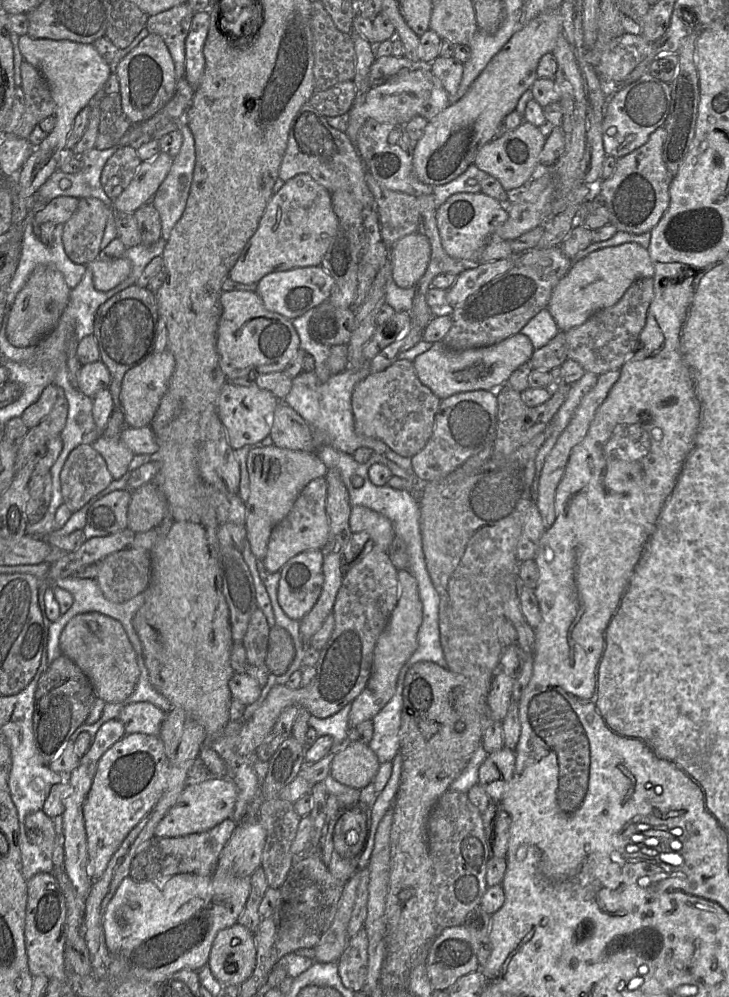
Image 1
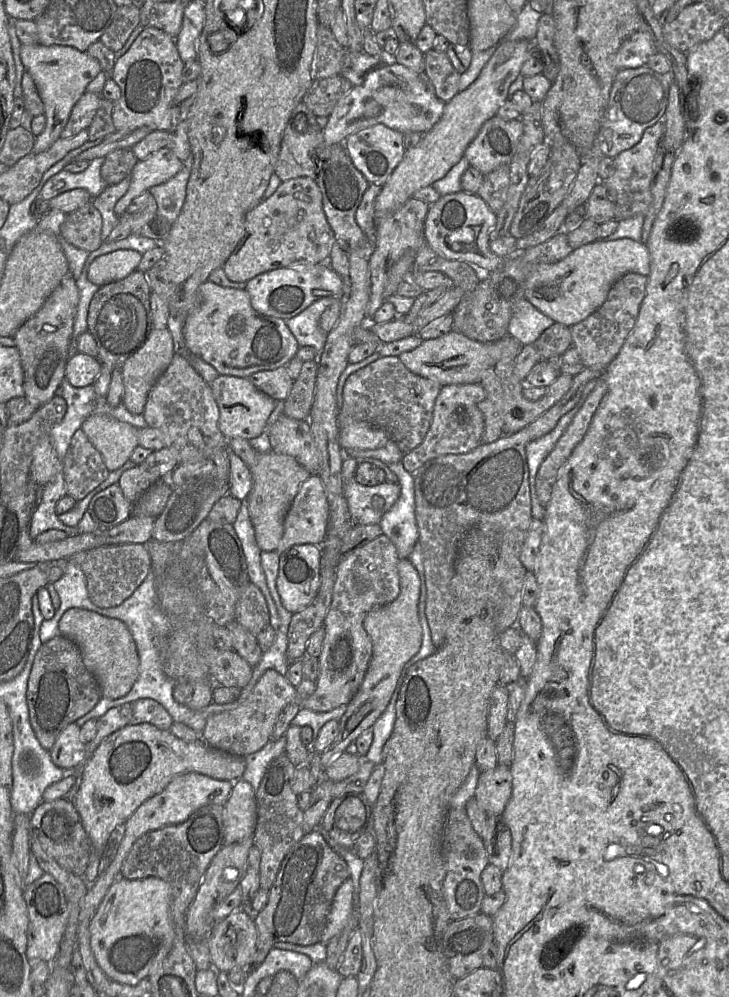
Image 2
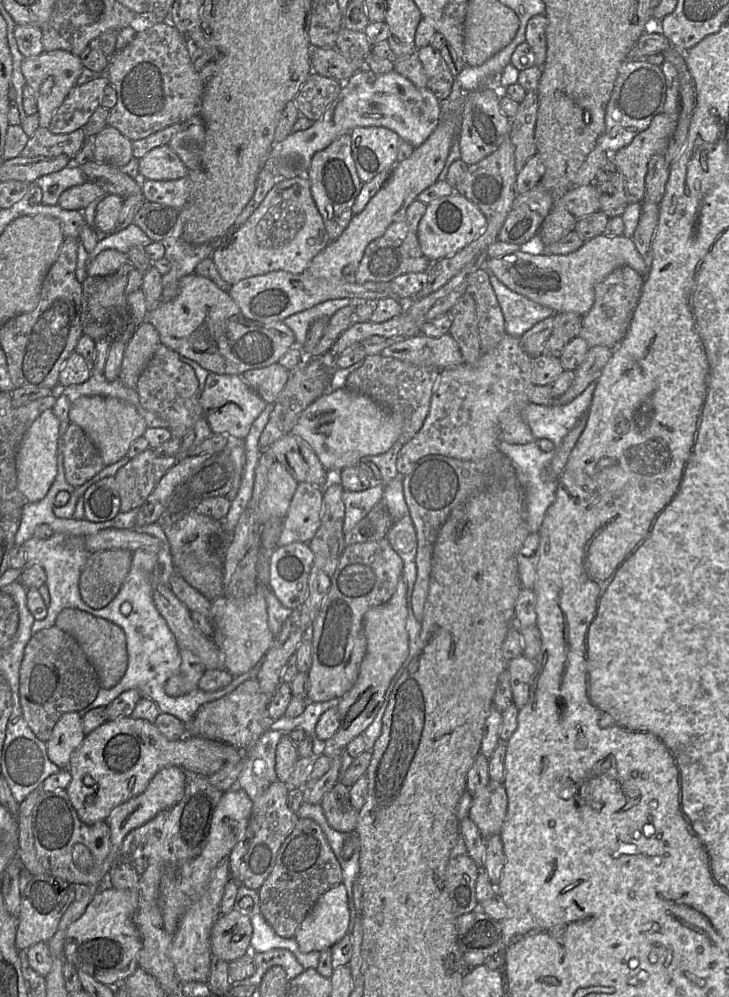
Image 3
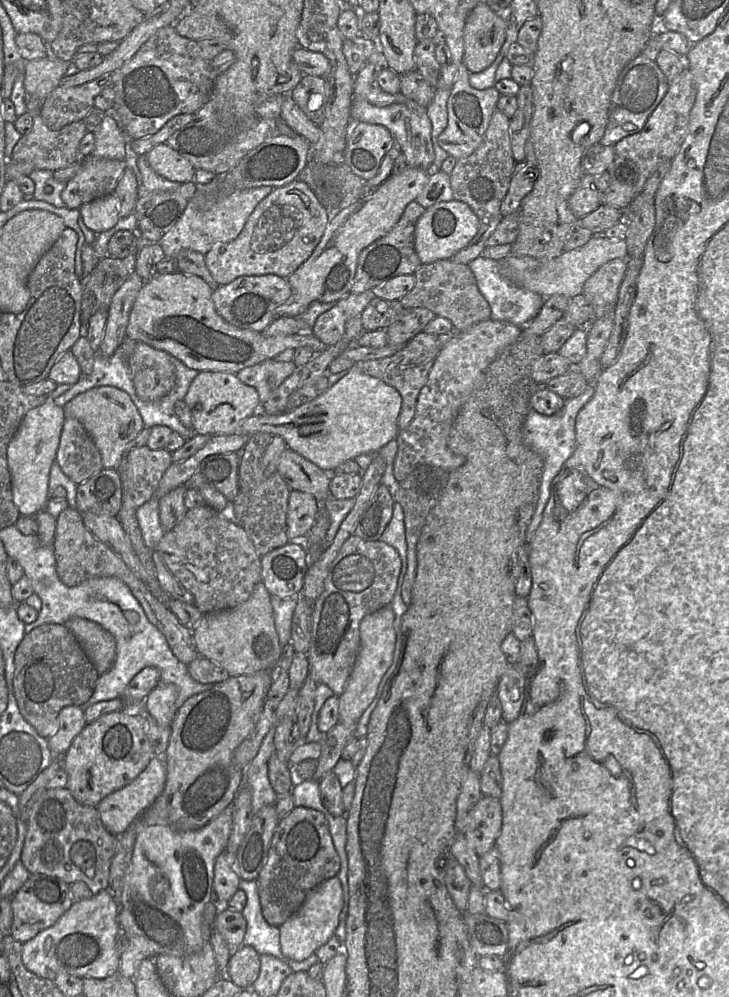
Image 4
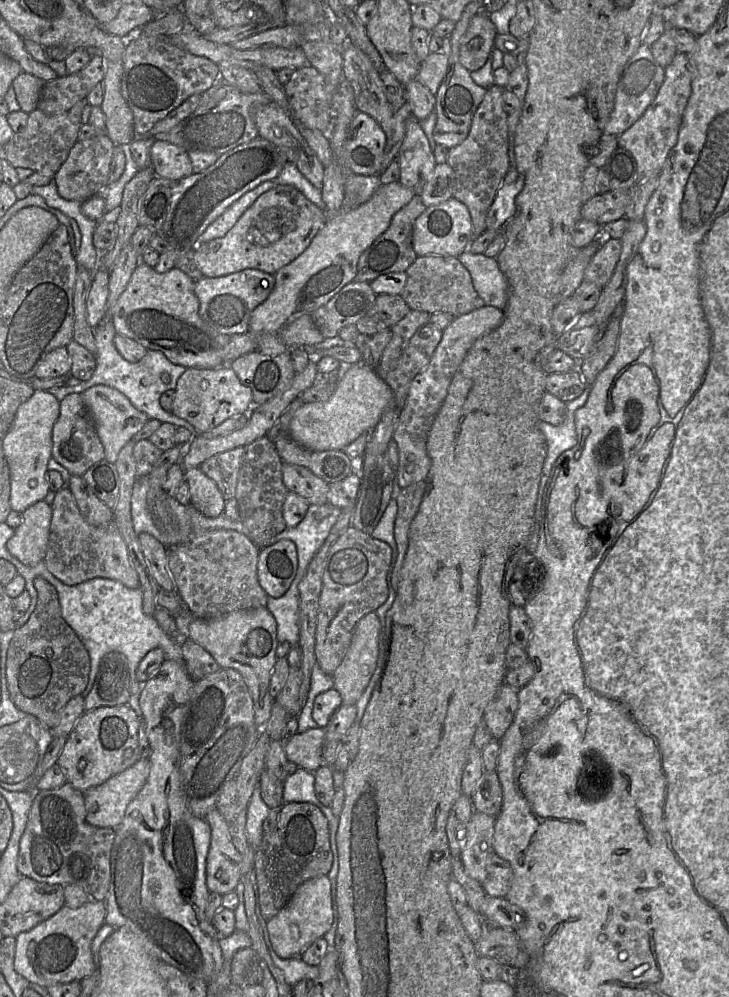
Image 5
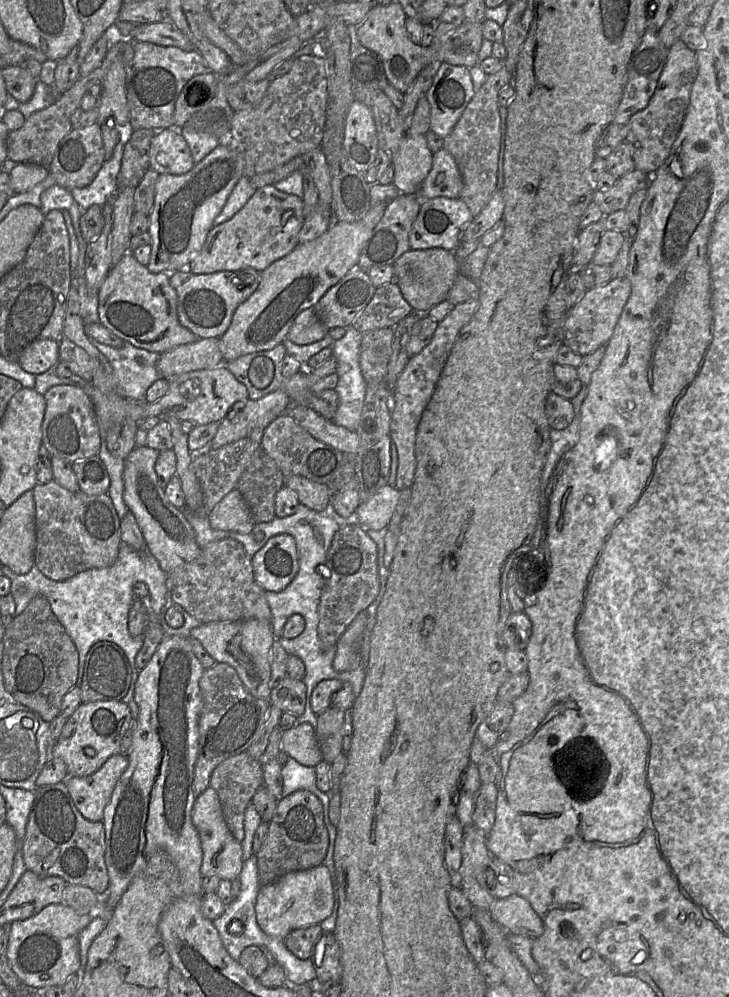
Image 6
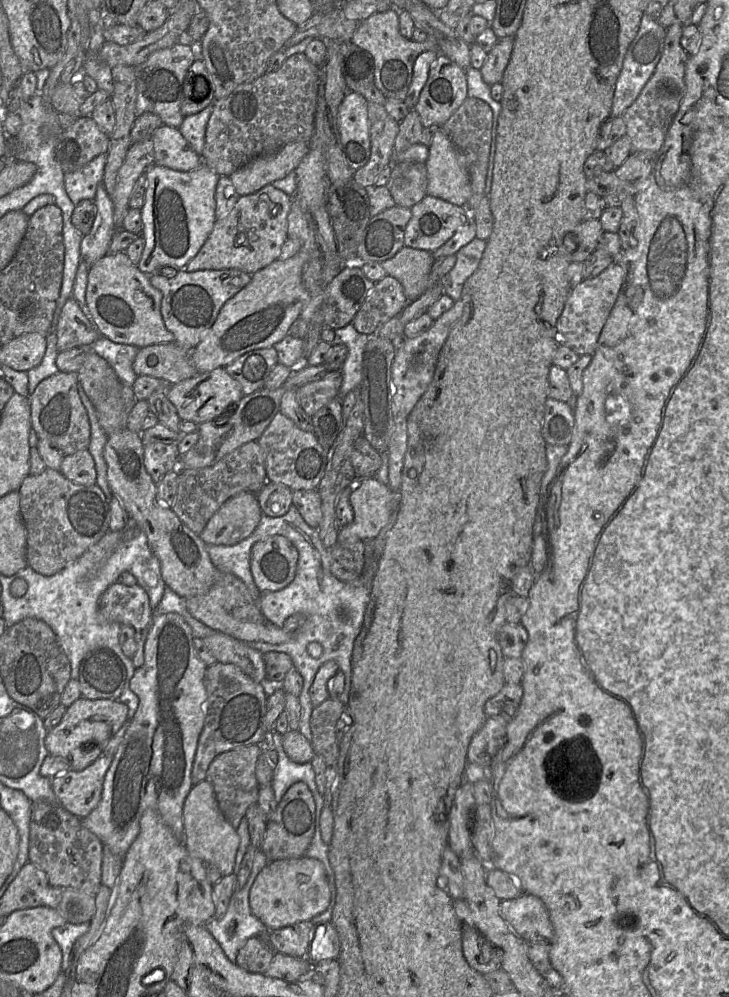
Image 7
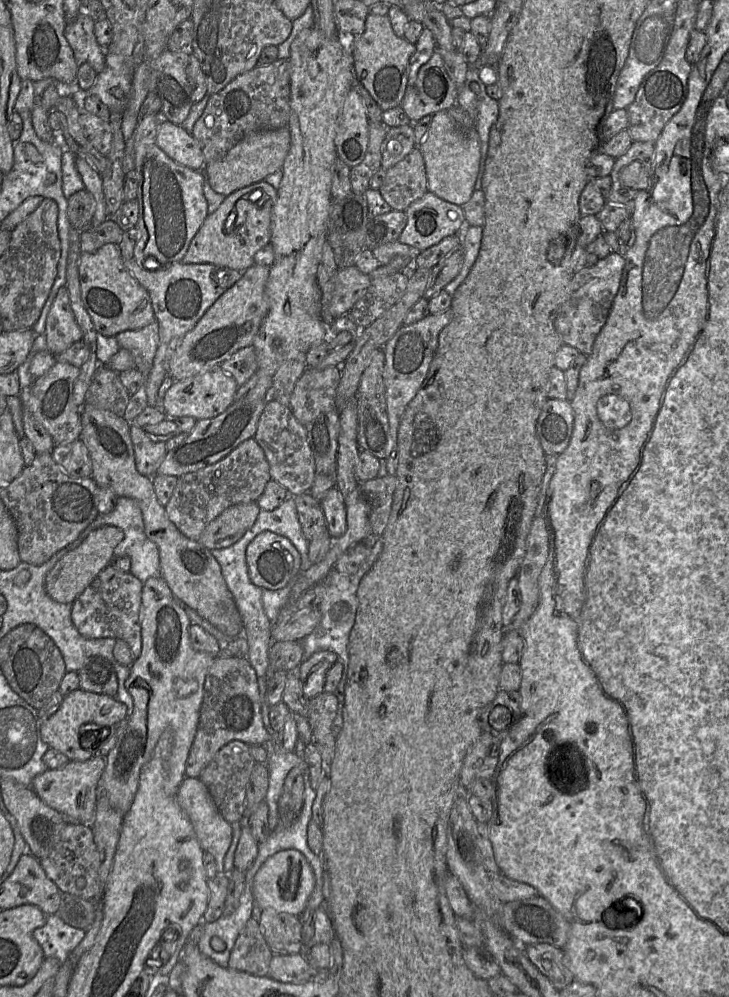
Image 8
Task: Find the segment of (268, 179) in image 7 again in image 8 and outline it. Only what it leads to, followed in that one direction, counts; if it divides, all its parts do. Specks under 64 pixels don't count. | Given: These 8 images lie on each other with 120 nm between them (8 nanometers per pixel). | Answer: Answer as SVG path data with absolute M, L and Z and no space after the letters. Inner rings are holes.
M287 127L258 131L246 136L223 158L213 162L206 162L203 172L215 192L228 196L246 186L264 181L270 174L282 171L290 146L291 135Z

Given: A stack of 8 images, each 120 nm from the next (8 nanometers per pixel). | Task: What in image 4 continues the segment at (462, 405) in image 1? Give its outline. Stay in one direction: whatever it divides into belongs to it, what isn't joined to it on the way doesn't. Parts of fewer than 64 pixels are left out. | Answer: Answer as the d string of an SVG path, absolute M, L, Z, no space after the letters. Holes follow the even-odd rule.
M490 319L465 331L454 331L444 338L429 371L427 383L418 395L414 418L395 438L398 448L393 475L398 482L403 481L420 464L433 465L451 472L465 463L465 457L455 454L448 446L452 424L481 374L501 352L518 341L521 332L519 326Z

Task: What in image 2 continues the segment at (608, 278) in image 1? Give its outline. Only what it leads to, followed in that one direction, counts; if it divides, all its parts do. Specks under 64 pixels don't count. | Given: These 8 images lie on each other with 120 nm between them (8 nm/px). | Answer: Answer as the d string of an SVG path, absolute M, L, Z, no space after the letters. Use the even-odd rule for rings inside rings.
M629 238L607 241L597 239L574 249L566 258L558 262L536 265L526 277L525 298L555 322L572 327L585 320L605 302L610 289L622 276L627 273L638 273L648 277L650 271L650 254L647 245L643 242Z

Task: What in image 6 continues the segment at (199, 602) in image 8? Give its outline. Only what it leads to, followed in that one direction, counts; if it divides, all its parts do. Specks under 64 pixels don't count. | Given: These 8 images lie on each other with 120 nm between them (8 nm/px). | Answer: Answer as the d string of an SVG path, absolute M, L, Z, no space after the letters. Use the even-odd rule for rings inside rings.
M148 446L135 447L124 460L123 499L134 515L146 543L146 549L158 561L160 568L168 574L173 569L197 558L201 552L194 530L181 510L166 497L159 485L155 463L159 456L156 449Z

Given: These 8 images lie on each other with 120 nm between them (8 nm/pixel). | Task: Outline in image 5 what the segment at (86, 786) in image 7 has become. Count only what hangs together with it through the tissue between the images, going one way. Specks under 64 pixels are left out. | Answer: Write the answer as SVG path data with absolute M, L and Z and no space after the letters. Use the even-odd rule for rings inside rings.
M142 758L103 784L83 792L87 822L112 829L118 826L128 804L145 785L149 772L150 763Z

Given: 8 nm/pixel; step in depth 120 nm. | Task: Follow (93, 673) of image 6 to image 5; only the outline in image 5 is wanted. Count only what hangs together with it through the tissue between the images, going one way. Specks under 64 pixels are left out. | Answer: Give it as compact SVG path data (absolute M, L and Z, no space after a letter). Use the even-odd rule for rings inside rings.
M117 651L102 659L97 678L84 697L85 711L99 707L126 705L130 694L130 676L126 658Z

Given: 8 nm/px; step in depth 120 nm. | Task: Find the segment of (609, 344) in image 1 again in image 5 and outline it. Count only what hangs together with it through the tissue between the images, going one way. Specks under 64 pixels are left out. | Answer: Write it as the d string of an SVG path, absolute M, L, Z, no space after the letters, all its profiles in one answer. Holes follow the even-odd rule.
M603 238L598 250L584 271L584 280L603 289L615 271L620 254L620 239Z

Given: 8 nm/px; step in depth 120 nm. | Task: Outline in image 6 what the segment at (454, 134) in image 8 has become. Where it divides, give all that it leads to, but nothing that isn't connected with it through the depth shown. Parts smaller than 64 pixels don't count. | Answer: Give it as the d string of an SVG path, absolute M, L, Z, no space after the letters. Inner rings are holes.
M444 147L433 153L432 168L419 192L421 199L460 198L463 180L453 156Z

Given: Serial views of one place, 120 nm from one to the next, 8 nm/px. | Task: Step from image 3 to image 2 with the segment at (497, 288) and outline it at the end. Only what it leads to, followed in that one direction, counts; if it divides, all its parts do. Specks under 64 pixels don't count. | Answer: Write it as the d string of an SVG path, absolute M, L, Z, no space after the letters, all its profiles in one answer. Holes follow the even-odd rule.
M522 298L513 306L508 334L517 339L523 346L531 345L554 323L552 318Z

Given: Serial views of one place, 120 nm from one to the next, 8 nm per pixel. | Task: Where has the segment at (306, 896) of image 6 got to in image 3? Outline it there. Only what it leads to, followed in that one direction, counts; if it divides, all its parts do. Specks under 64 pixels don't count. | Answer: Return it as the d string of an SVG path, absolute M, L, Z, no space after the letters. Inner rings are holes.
M342 882L319 898L294 939L304 953L331 949L349 933L349 920L347 890Z

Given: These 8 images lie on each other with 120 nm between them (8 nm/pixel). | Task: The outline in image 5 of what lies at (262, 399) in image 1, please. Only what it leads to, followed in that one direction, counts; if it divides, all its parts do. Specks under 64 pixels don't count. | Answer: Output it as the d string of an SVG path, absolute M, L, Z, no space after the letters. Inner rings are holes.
M230 365L187 368L179 377L174 393L171 412L188 421L197 434L209 431L231 417L248 414L255 404L252 400L252 390L241 383Z

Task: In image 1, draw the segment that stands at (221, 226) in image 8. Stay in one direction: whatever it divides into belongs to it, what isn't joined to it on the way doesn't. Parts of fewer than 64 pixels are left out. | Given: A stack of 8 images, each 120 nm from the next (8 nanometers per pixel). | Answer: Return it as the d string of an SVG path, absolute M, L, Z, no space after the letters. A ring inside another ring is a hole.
M298 174L286 181L269 200L257 230L230 270L229 278L237 283L257 284L272 272L319 266L338 230L339 221L330 192L309 174Z

